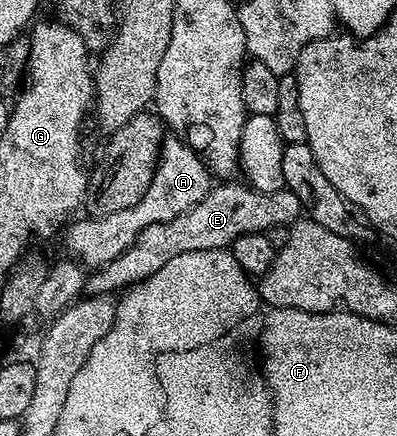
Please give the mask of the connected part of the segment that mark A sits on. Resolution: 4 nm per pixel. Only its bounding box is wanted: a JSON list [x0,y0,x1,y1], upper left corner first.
[64,135,214,269]

